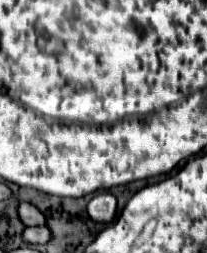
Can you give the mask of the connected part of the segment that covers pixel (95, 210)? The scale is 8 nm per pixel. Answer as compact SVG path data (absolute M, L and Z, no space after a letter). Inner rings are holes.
M111 193L95 195L87 205L89 217L97 223L111 223L115 217L115 211L117 211L117 199Z

